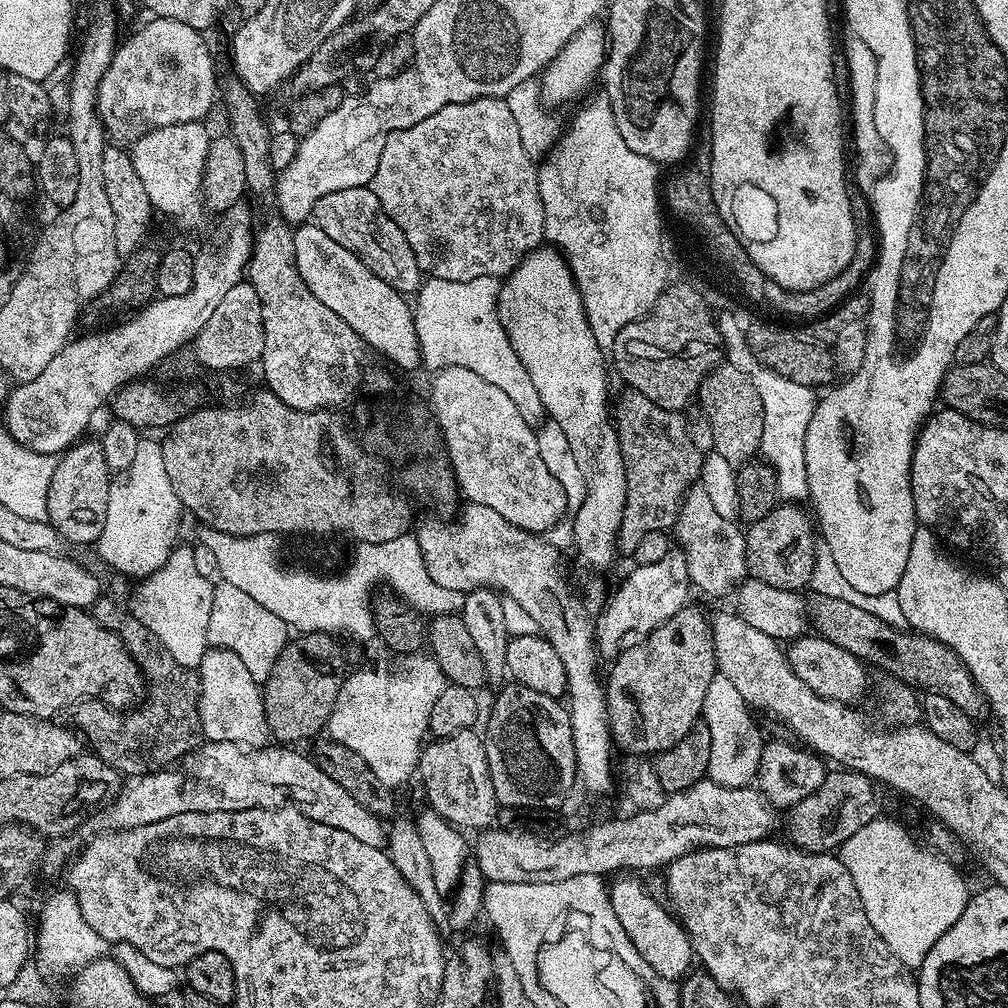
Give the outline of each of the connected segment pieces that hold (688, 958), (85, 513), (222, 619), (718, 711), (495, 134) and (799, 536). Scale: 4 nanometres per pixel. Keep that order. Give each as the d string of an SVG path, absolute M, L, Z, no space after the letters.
M624 874L616 878L621 880L611 881L608 897L614 906L614 914L618 914L622 930L626 930L630 942L652 967L653 973L668 982L679 981L694 964L694 953L688 933L667 907L664 909L638 881L631 880L628 876L631 875Z
M81 439L57 459L54 478L46 494L48 523L54 526L61 541L72 544L95 545L106 521L110 473L102 446L95 439Z
M221 579L212 589L212 613L208 627L208 643L213 648L225 648L242 658L253 680L263 682L272 674L274 662L290 639L290 629L281 618L266 610L261 603Z
M717 672L714 678L710 678L706 699L702 701L702 722L710 726L710 766L707 779L727 788L746 788L755 781L766 740L760 737L760 728L752 721L752 716L753 709L748 707L726 674Z
M487 96L470 102L442 106L438 114L430 114L430 118L422 118L422 122L406 126L406 130L394 130L386 138L386 146L382 146L382 154L378 158L378 170L374 170L370 187L374 194L378 194L382 210L386 210L386 214L390 214L394 222L398 222L398 230L406 234L406 242L410 242L410 250L414 250L414 258L418 258L421 273L428 278L442 278L450 282L470 282L470 278L487 276L504 278L519 266L523 257L545 243L544 207L542 194L538 190L538 164L526 154L521 135L518 134L517 123L510 114L506 100L499 96Z
M796 502L781 503L766 518L747 525L746 562L751 579L766 582L766 586L778 586L778 590L800 592L810 585L810 574L814 574L814 550L818 539L817 529L811 515L803 512Z

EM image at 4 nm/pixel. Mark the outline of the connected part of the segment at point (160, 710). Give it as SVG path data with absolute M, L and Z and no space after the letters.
M108 594L101 595L93 602L90 609L92 617L106 630L116 634L126 646L128 653L144 675L146 699L135 710L113 710L99 698L82 700L73 704L71 727L85 741L92 740L94 755L102 758L114 770L125 777L145 776L151 772L161 772L163 768L171 768L184 759L189 752L196 751L204 740L202 722L198 714L200 701L200 677L193 669L184 668L158 642L154 630L150 626L142 626L142 622L127 607L124 608Z

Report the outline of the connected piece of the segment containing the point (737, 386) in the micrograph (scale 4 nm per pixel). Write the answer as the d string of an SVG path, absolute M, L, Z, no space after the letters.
M722 362L713 368L700 384L698 404L704 417L710 422L710 430L714 430L714 451L722 454L726 462L737 466L748 463L760 451L762 442L762 398L758 398L758 390L754 390L754 382L738 370L738 366Z

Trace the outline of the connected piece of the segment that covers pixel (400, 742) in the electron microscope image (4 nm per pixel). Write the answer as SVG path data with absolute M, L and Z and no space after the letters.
M412 654L405 660L408 661L393 672L368 668L353 676L352 673L345 675L326 729L331 739L346 746L346 750L354 750L374 770L376 777L393 790L417 775L420 749L429 735L430 710L446 683L438 662L431 655Z

